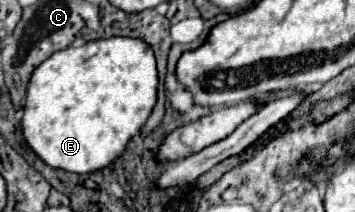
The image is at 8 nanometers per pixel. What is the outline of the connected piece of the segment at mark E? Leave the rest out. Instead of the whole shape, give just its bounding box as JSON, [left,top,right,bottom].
[23,37,157,173]

